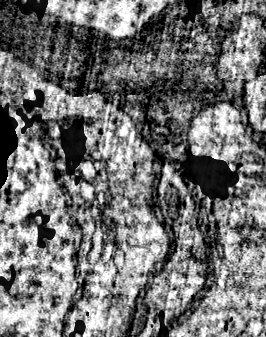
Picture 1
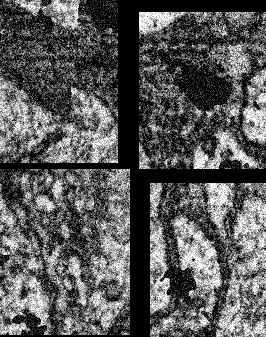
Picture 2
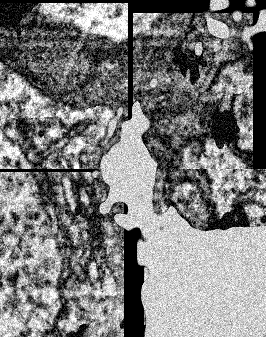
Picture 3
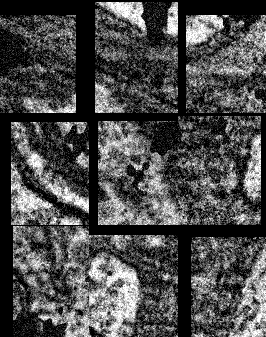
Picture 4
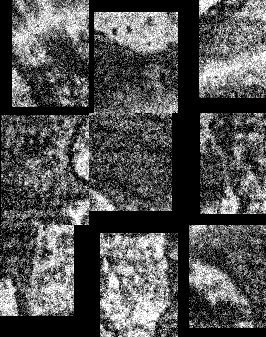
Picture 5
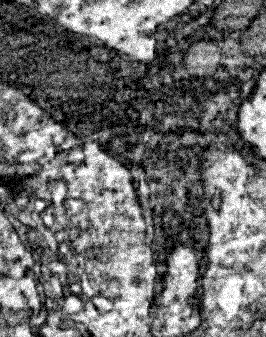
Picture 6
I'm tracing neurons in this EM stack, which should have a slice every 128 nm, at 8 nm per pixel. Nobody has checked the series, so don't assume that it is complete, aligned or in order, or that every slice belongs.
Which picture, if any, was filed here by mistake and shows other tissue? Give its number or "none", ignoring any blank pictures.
none

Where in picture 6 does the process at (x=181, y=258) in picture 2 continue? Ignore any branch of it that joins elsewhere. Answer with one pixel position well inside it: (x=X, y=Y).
(x=176, y=313)

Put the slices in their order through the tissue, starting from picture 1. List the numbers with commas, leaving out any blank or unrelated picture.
1, 3, 2, 6, 5, 4

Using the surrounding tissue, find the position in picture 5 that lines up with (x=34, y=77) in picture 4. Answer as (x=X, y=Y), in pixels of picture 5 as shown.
(x=120, y=165)

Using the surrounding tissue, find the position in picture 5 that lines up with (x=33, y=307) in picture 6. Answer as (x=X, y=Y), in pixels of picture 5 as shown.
(x=244, y=161)

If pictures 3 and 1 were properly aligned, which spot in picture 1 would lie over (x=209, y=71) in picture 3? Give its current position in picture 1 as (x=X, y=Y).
(x=223, y=58)

